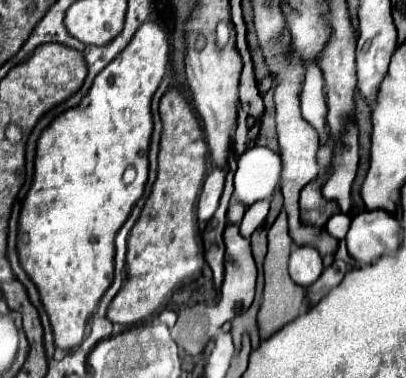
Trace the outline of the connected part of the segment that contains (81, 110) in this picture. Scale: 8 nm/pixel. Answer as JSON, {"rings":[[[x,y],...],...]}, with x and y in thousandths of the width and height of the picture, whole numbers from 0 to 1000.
{"rings":[[[372,53],[352,58],[342,69],[342,79],[333,85],[333,95],[323,101],[323,111],[308,122],[308,132],[298,132],[298,143],[288,143],[288,153],[278,153],[229,212],[229,228],[219,233],[214,254],[185,280],[160,291],[155,302],[145,302],[96,360],[91,386],[86,386],[86,460],[81,460],[81,487],[57,529],[57,550],[47,566],[47,598],[42,598],[42,672],[47,672],[47,693],[52,709],[71,725],[76,746],[91,757],[96,783],[101,783],[101,804],[121,836],[126,852],[126,873],[131,873],[131,899],[135,899],[135,921],[150,926],[175,926],[185,915],[195,915],[204,905],[204,884],[209,884],[209,857],[214,841],[239,820],[239,804],[249,794],[249,783],[259,778],[259,767],[268,762],[273,741],[278,741],[278,677],[283,677],[283,619],[288,608],[303,598],[303,587],[313,582],[323,550],[333,545],[333,534],[352,519],[357,503],[357,481],[362,481],[362,444],[367,444],[367,423],[362,423],[362,392],[367,392],[367,370],[372,370],[372,349],[377,349],[377,312],[372,312],[372,259],[382,249],[382,238],[397,222],[397,206],[406,201],[411,185],[411,164],[416,164],[416,111],[411,111],[411,90]]]}

